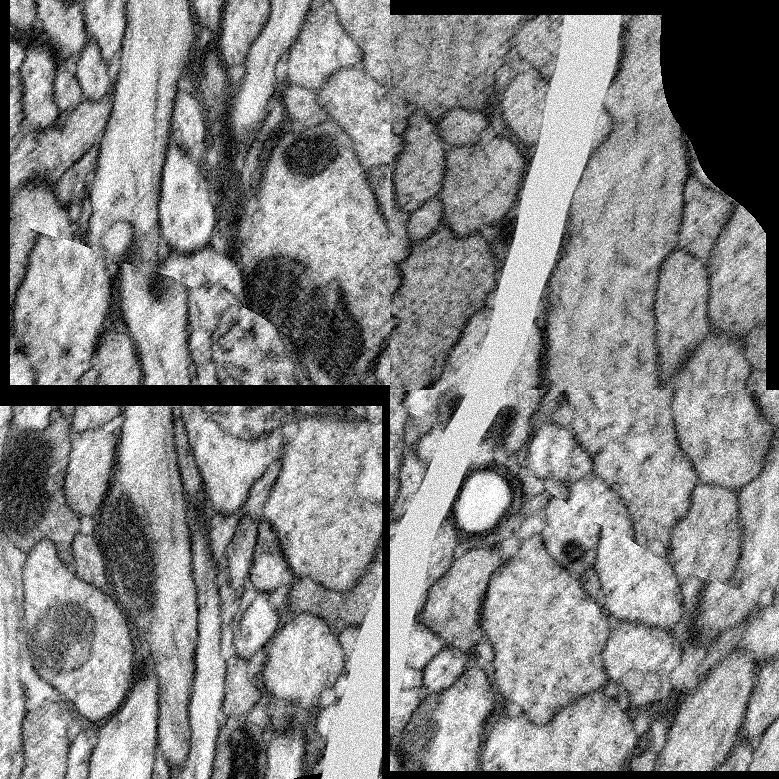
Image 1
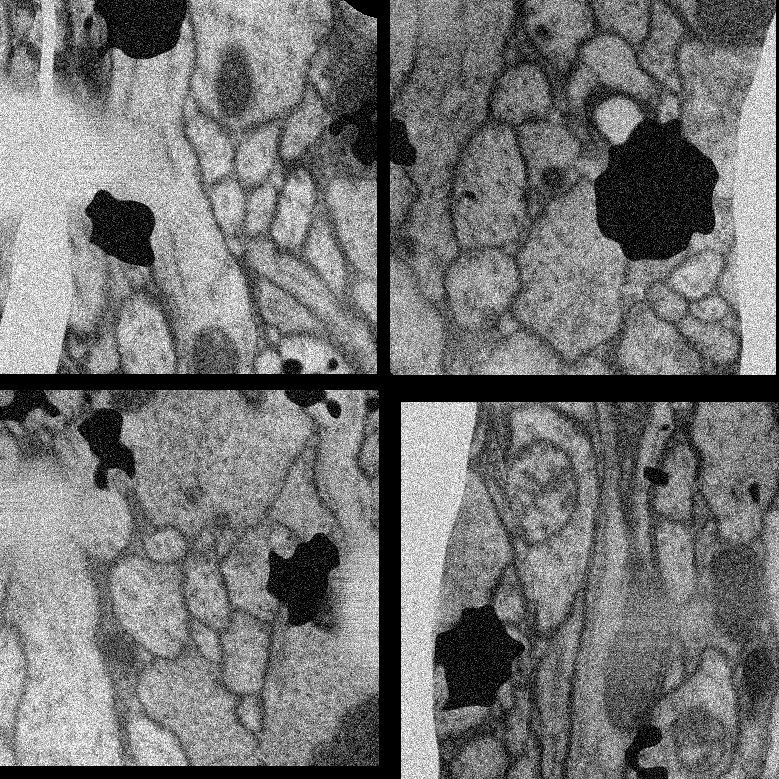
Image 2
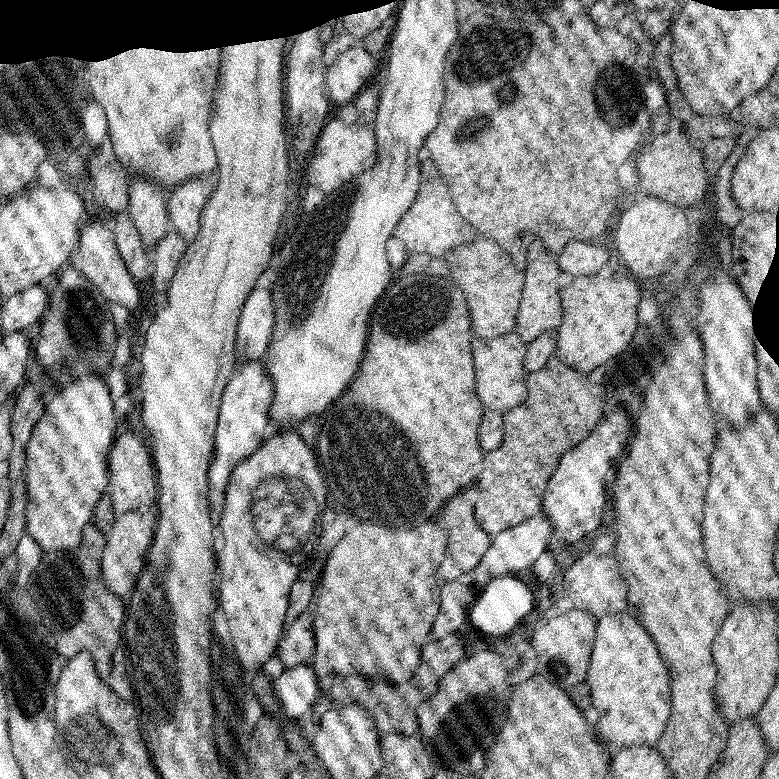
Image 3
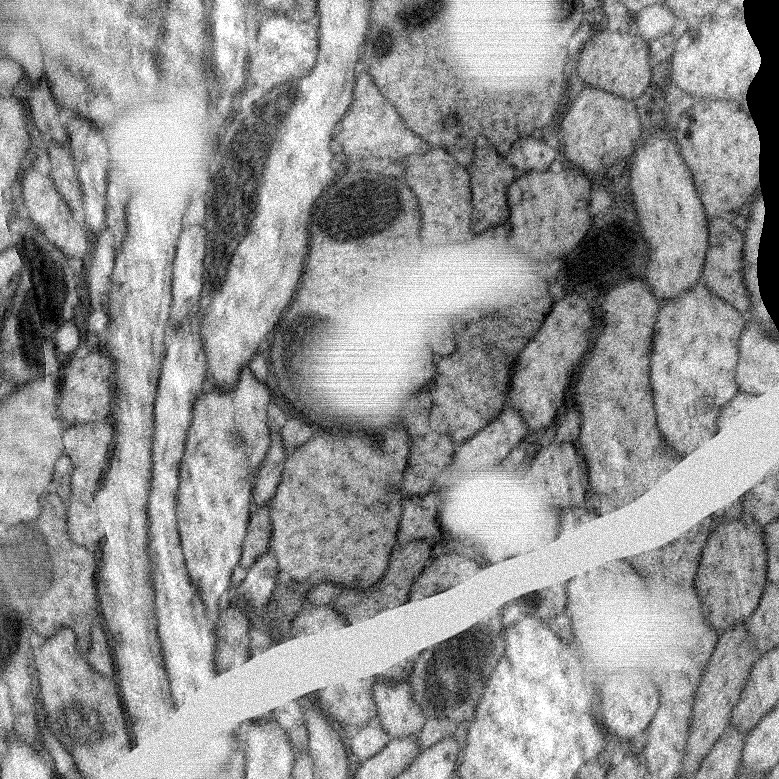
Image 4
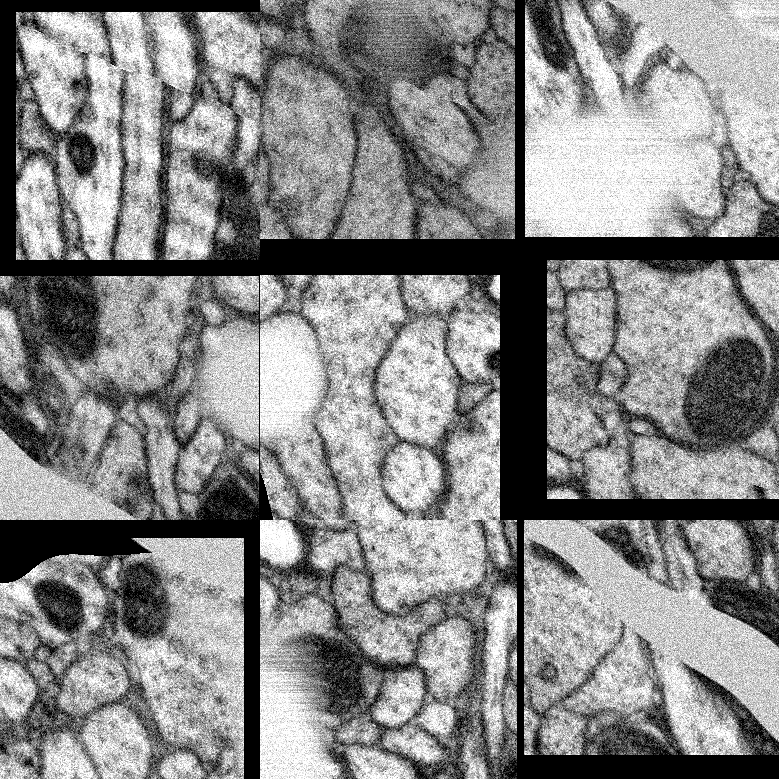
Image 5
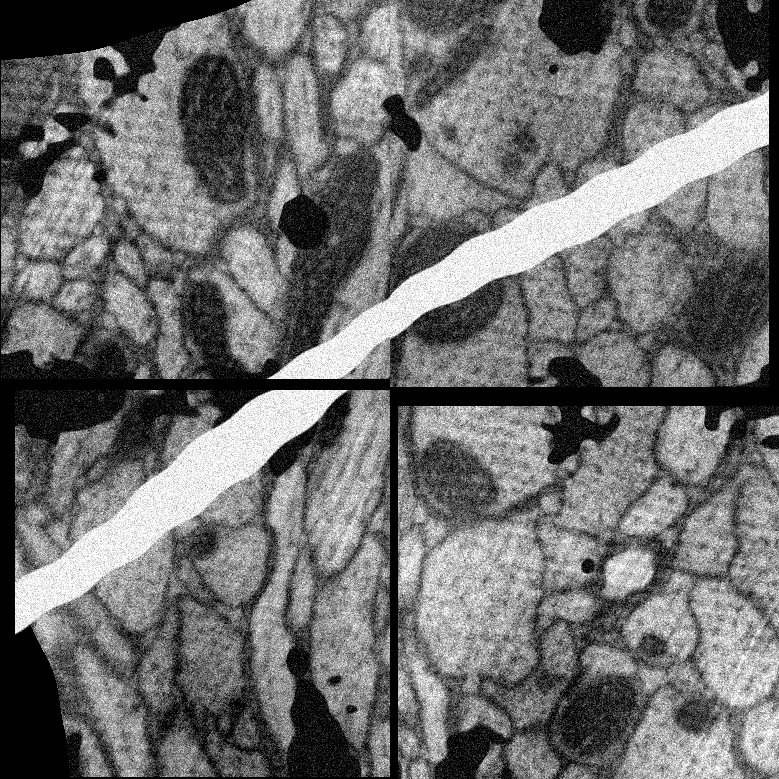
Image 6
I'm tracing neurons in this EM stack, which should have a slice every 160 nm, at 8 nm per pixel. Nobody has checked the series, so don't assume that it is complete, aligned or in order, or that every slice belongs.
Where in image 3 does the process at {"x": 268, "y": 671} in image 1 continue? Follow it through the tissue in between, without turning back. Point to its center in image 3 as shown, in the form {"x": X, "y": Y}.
{"x": 348, "y": 739}

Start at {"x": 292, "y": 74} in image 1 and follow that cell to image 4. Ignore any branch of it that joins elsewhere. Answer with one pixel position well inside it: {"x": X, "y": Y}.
{"x": 372, "y": 129}

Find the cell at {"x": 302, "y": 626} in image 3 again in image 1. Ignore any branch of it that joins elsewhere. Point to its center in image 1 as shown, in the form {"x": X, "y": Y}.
{"x": 270, "y": 570}

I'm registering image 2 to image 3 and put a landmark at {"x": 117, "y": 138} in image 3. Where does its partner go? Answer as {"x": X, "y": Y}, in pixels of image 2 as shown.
{"x": 290, "y": 112}

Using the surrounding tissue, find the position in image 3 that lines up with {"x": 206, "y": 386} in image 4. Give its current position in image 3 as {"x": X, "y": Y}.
{"x": 257, "y": 471}

